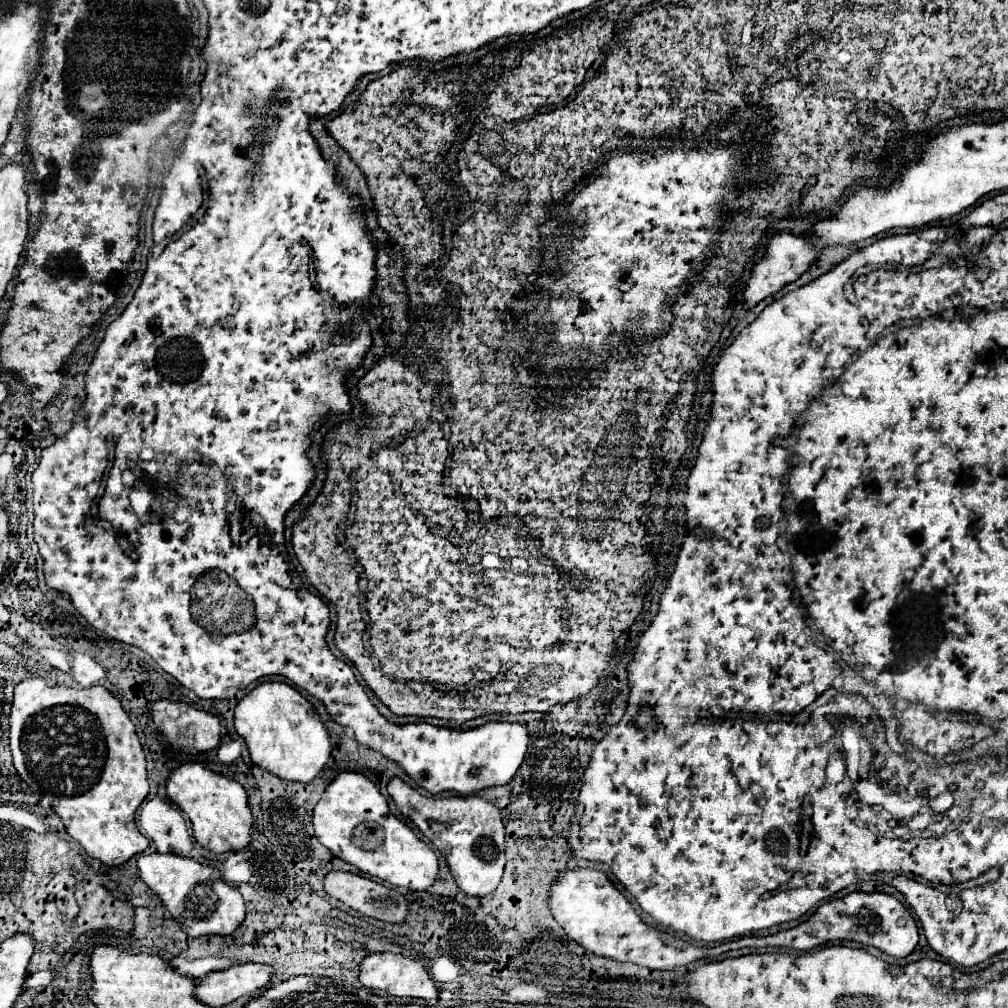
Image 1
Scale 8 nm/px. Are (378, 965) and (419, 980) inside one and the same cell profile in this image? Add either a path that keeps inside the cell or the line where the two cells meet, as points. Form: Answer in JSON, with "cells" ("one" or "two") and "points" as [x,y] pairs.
{"cells":"one","points":[[392,973]]}

